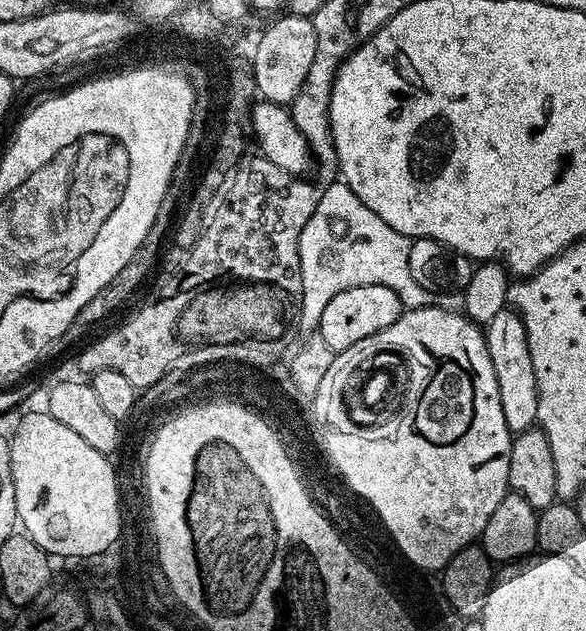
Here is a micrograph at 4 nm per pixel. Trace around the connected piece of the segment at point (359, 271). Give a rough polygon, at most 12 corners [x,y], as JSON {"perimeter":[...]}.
{"perimeter":[[342,181],[324,186],[298,241],[302,334],[351,287],[404,308],[463,313],[409,270],[412,240]]}

